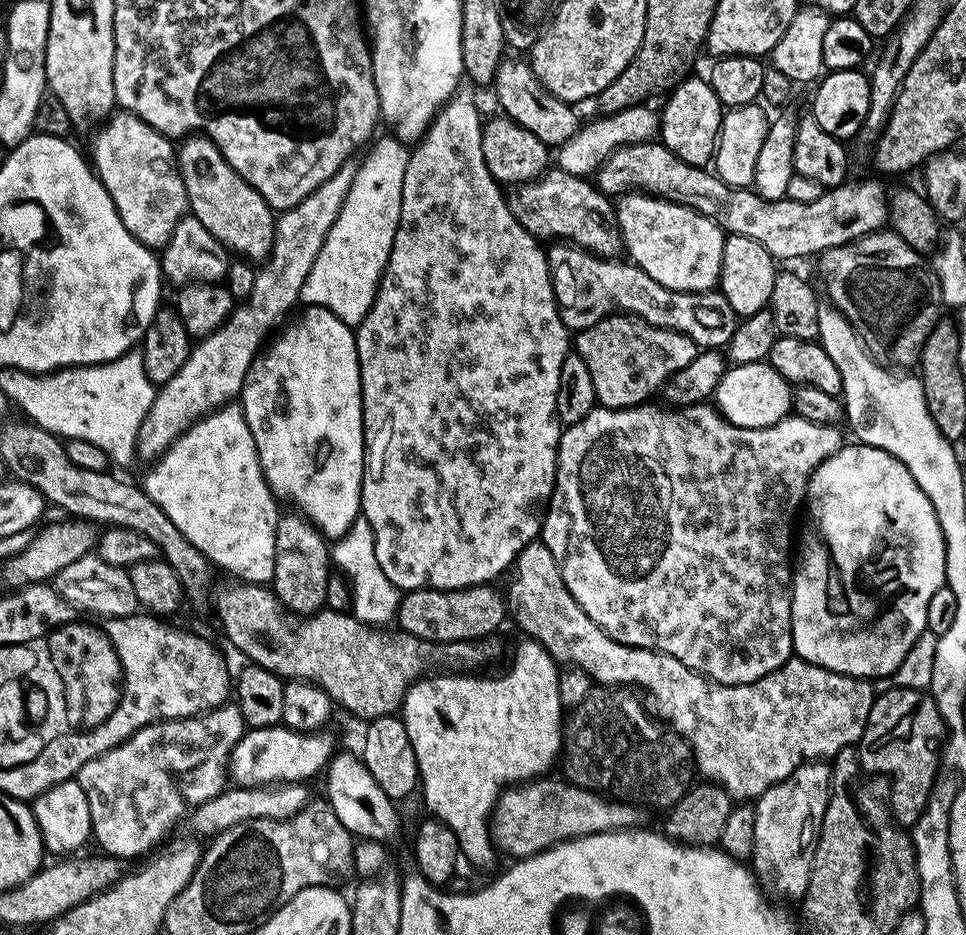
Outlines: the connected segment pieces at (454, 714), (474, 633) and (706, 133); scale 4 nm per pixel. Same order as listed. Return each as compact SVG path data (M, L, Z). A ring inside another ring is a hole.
M521 639L521 644L516 648L516 657L512 660L512 665L505 670L501 676L480 676L484 674L429 674L413 682L406 690L404 703L402 705L402 719L406 726L406 734L410 734L410 742L414 746L414 754L418 762L420 778L418 781L419 791L424 791L424 804L429 808L431 815L437 820L441 820L450 830L454 830L454 838L458 838L461 857L465 861L469 860L476 868L488 868L498 857L497 849L492 843L490 831L490 820L492 807L496 805L496 799L503 789L527 782L533 778L543 777L552 768L552 763L557 763L562 752L562 709L558 698L558 682L560 681L561 669L558 667L551 654L537 642L537 640Z
M491 583L475 584L469 588L414 588L405 591L400 597L400 607L396 610L394 617L399 631L409 632L423 640L430 640L442 644L458 642L459 640L482 640L496 634L503 622L506 620L506 600L492 589Z
M685 78L667 93L664 108L660 112L659 143L664 144L682 162L699 168L711 165L716 155L716 139L720 137L720 123L725 109L718 94L709 86L707 79Z

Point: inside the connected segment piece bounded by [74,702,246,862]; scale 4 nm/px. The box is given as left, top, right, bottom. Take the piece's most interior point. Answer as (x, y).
(138, 790)

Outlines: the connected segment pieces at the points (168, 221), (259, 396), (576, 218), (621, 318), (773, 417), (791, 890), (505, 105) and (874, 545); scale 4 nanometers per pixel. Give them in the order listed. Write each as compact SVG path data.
M123 110L107 117L97 128L100 129L92 140L90 160L122 218L122 226L126 226L126 230L130 230L130 234L146 247L153 250L163 249L176 223L188 212L186 186L180 177L178 152L173 141L132 113Z
M308 306L303 311L297 320L289 319L275 333L276 341L274 336L271 343L253 360L238 403L244 409L250 434L254 434L254 446L258 450L260 465L266 482L272 487L273 496L281 501L293 500L299 512L324 537L335 542L347 534L357 516L361 515L364 407L356 333L334 314L330 314L330 310Z
M552 166L539 180L511 185L506 199L510 214L514 214L520 225L541 242L577 244L596 256L616 258L621 255L622 241L613 201L591 179Z
M613 314L575 333L574 350L586 362L601 408L634 408L659 393L676 372L694 361L696 343L684 332L656 328L631 314Z
M765 361L732 364L717 384L714 407L724 419L739 428L765 428L774 426L793 411L794 388L774 366Z
M808 760L790 778L782 778L766 794L762 794L754 802L756 813L754 814L754 850L750 857L751 867L755 875L768 883L767 891L773 897L781 896L784 900L803 901L808 883L810 882L810 870L814 862L814 850L816 840L820 837L820 827L826 814L828 805L828 793L832 790L832 769L824 760Z
M527 59L501 60L496 71L495 88L496 100L500 103L499 111L521 124L526 130L530 130L530 134L537 136L546 145L563 144L576 133L577 128L581 127L582 120L576 117L577 109L573 105L561 102L554 94L550 94L550 90L546 90L546 86L538 82L531 63Z
M859 442L845 443L826 462L819 464L814 474L808 479L806 493L806 512L804 533L798 536L798 555L794 560L792 574L792 651L797 657L814 666L822 666L831 672L840 672L843 676L857 678L879 678L891 676L894 670L906 658L910 646L926 631L926 609L930 607L930 598L939 588L945 587L946 578L946 542L942 538L942 526L938 526L938 518L934 514L934 506L930 506L930 498L922 494L918 482L906 470L898 458L886 454L886 450L878 450L874 446L866 446Z

